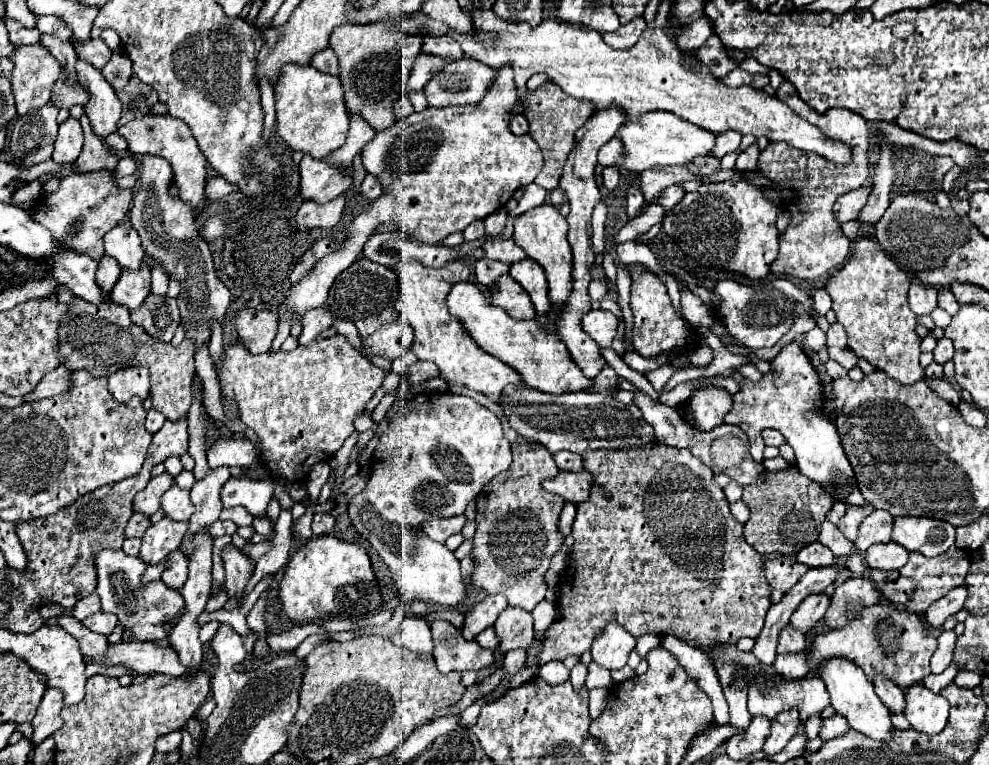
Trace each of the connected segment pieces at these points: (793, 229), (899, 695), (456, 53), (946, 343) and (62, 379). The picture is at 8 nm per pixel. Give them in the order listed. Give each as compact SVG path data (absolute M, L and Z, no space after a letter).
M783 80L775 92L775 96L789 108L797 106L795 112L803 120L811 122L813 126L819 126L823 130L823 134L827 134L829 138L839 138L843 142L851 142L851 146L855 146L853 164L847 164L847 166L835 166L821 156L812 152L802 152L781 141L770 141L759 156L757 166L759 166L761 174L767 176L769 180L773 180L773 188L777 192L781 192L781 196L783 196L783 208L791 214L789 228L779 238L779 254L777 254L775 262L771 264L771 270L775 274L783 274L783 276L815 280L815 278L821 278L823 274L827 274L829 270L835 270L837 266L841 266L845 262L845 258L849 256L851 242L841 232L841 226L835 222L831 208L833 208L837 196L841 196L849 190L861 188L865 184L865 180L869 178L869 162L867 162L869 126L859 114L845 110L845 108L831 108L825 114L819 114L819 112L811 110L803 100L797 100L797 98L793 100L795 94L797 94L795 88L787 80Z
M875 678L875 692L883 700L883 704L891 710L891 714L903 714L905 710L905 694L899 686L893 682L887 682L887 678Z
M425 34L423 48L421 50L427 52L427 54L435 54L435 56L447 58L447 62L453 62L453 60L463 58L463 50L461 50L459 42L455 38L451 38L449 34L443 34L443 36Z
M939 338L937 346L933 350L933 358L939 364L945 364L947 360L951 360L953 358L953 342L949 338Z
M63 366L47 372L47 374L39 380L39 384L35 386L35 390L27 392L27 394L23 396L23 400L25 400L25 402L37 402L37 400L51 398L51 396L67 390L67 388L69 388L69 378L67 378L69 372L71 372L71 370L67 370L67 368L63 368Z

